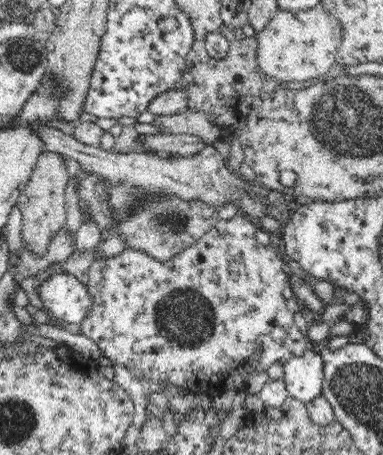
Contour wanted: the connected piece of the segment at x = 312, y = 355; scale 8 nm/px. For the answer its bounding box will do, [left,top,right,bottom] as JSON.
[284,345,324,403]

